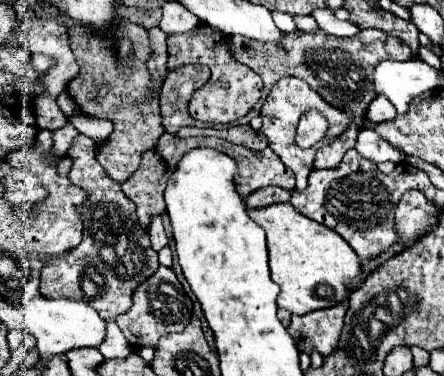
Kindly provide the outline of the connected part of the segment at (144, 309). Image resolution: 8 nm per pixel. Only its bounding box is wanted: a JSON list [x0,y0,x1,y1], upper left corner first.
[117,267,193,351]

